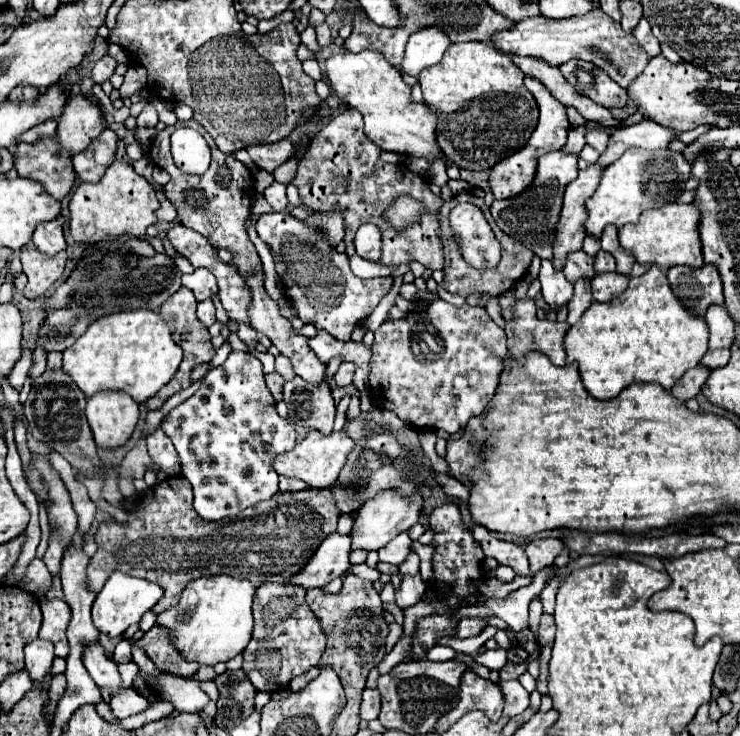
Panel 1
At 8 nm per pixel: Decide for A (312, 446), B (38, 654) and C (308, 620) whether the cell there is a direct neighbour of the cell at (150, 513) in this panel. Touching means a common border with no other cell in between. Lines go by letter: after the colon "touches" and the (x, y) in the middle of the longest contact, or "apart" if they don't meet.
A: touches (318, 487)
B: apart
C: touches (273, 582)

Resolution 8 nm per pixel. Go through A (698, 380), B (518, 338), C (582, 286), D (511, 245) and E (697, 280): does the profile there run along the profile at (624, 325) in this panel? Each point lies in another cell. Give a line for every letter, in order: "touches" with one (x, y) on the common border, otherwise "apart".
A: touches (683, 374)
B: touches (564, 345)
C: touches (582, 314)
D: apart
E: touches (680, 297)

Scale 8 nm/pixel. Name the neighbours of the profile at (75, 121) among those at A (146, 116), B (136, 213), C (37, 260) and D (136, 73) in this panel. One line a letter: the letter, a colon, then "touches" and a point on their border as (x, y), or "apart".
A: apart
B: apart
C: apart
D: apart

